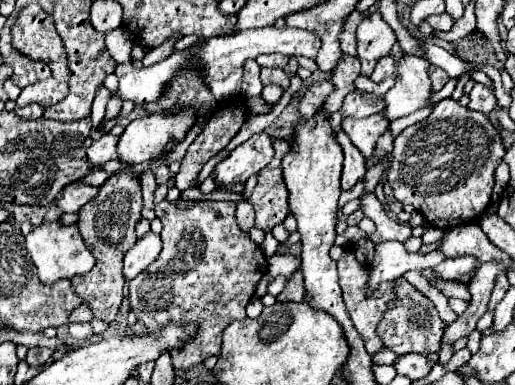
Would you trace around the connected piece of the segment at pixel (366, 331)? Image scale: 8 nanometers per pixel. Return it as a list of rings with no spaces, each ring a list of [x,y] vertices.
[[[342,246],[344,252],[342,252],[342,258],[336,262],[338,264],[338,278],[340,278],[340,286],[342,286],[342,292],[344,292],[344,302],[346,302],[346,308],[348,308],[348,314],[354,322],[354,328],[358,330],[358,334],[362,336],[364,340],[364,346],[368,350],[370,356],[374,356],[376,352],[380,352],[384,348],[384,342],[378,338],[376,334],[376,326],[378,322],[382,320],[384,312],[394,308],[396,304],[396,280],[388,280],[388,282],[382,282],[376,290],[372,290],[368,294],[368,266],[366,264],[360,264],[354,256],[354,248],[352,246]]]

